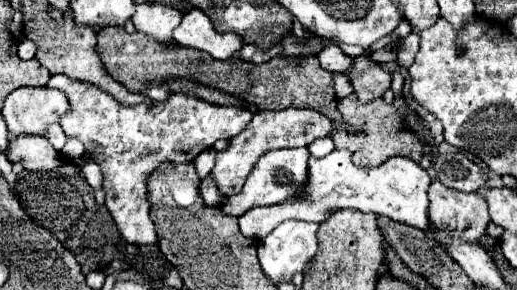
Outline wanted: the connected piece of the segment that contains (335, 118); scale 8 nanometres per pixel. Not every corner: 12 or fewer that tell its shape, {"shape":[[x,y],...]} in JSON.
{"shape":[[100,28],[98,56],[130,92],[190,74],[258,110],[312,108],[334,128],[316,56],[244,62]]}

